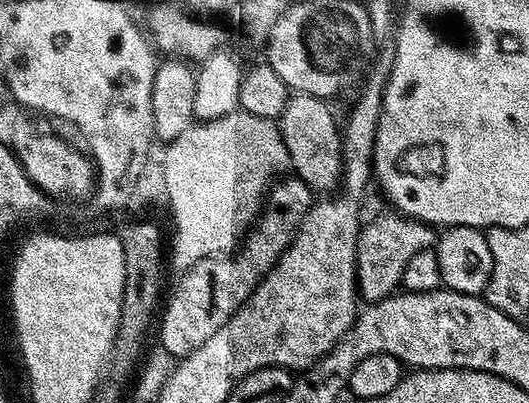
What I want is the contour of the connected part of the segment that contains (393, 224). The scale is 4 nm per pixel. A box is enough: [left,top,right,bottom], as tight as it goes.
[357,213,438,304]

